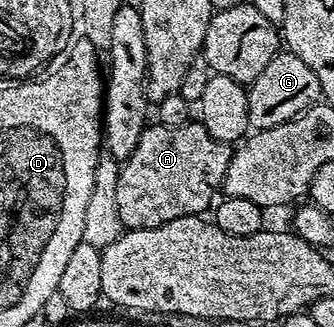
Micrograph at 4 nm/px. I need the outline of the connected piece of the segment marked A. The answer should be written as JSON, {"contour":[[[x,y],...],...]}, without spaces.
{"contour":[[[190,121],[178,127],[168,127],[158,122],[146,126],[143,137],[139,137],[139,145],[135,145],[135,153],[120,164],[119,185],[115,185],[115,205],[119,208],[122,228],[131,231],[155,229],[179,217],[208,212],[222,190],[232,156],[233,147],[223,141],[215,141],[215,137],[207,133],[200,121]]]}

